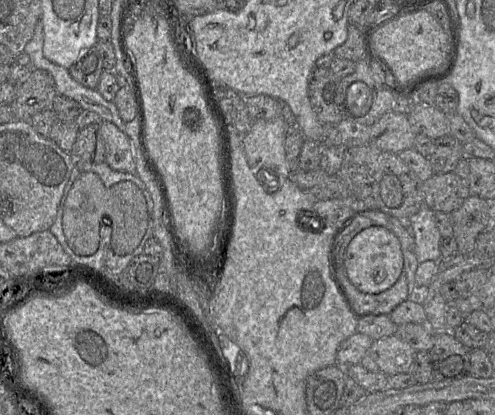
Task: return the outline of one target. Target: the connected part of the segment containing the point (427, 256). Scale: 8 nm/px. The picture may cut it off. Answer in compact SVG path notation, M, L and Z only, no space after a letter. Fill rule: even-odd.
M424 203L409 220L410 234L414 241L414 253L418 263L439 261L442 237L436 226L435 212Z

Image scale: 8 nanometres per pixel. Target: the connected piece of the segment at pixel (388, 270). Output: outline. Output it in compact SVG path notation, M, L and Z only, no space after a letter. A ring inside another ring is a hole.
M371 226L360 231L350 242L344 256L344 268L349 281L361 292L379 294L392 287L404 266L399 239L389 229Z

